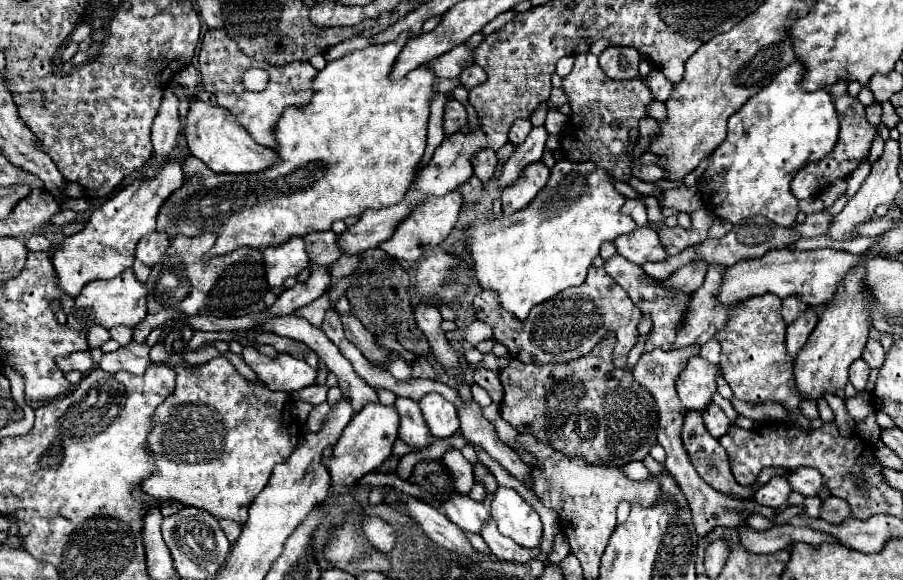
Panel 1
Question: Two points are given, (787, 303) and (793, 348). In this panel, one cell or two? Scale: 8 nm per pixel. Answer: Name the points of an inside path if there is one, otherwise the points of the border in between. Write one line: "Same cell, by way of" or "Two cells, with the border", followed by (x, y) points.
Two cells, with the border (787, 325), (790, 325), (792, 322), (794, 322), (794, 320), (796, 320), (798, 316), (801, 316), (802, 312), (809, 307)

